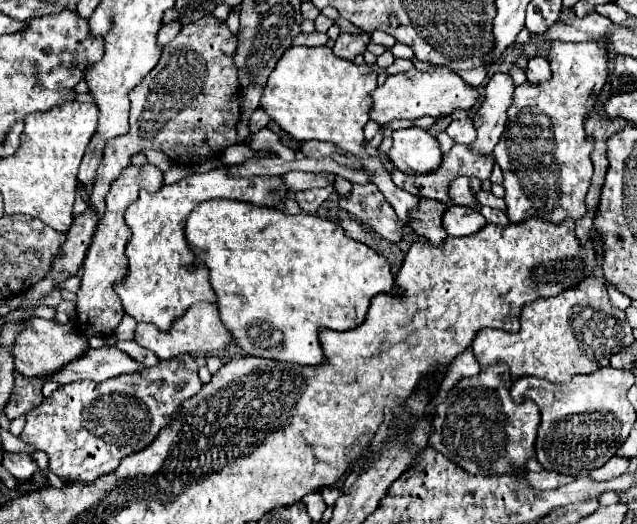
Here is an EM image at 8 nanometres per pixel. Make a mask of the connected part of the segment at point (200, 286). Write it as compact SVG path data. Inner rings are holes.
M212 169L208 173L196 173L174 185L162 185L156 193L142 191L138 201L134 201L126 211L126 221L132 229L132 237L126 245L128 273L116 281L114 291L122 299L124 311L136 321L152 323L160 331L168 331L180 315L188 311L194 303L216 303L216 293L208 281L208 271L188 271L186 265L192 263L192 251L184 237L184 223L190 211L208 199L238 199L252 205L272 205L276 209L284 207L284 185L280 177L230 177L228 169Z

